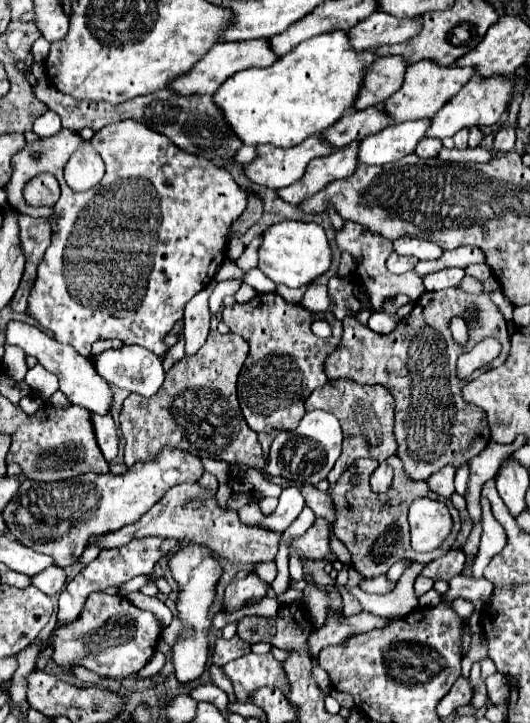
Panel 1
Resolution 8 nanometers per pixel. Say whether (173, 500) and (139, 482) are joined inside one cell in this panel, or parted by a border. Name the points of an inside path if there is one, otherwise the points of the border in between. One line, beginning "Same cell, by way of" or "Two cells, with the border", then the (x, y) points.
Two cells, with the border (114, 531), (140, 520), (150, 510), (150, 507), (153, 507), (154, 503), (157, 503), (158, 499), (161, 499), (173, 486), (199, 481)

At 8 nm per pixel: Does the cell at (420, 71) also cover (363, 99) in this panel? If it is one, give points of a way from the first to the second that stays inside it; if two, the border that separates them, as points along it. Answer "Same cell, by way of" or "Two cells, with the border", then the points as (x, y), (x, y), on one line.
Two cells, with the border (381, 108), (382, 103), (401, 88), (408, 65)

